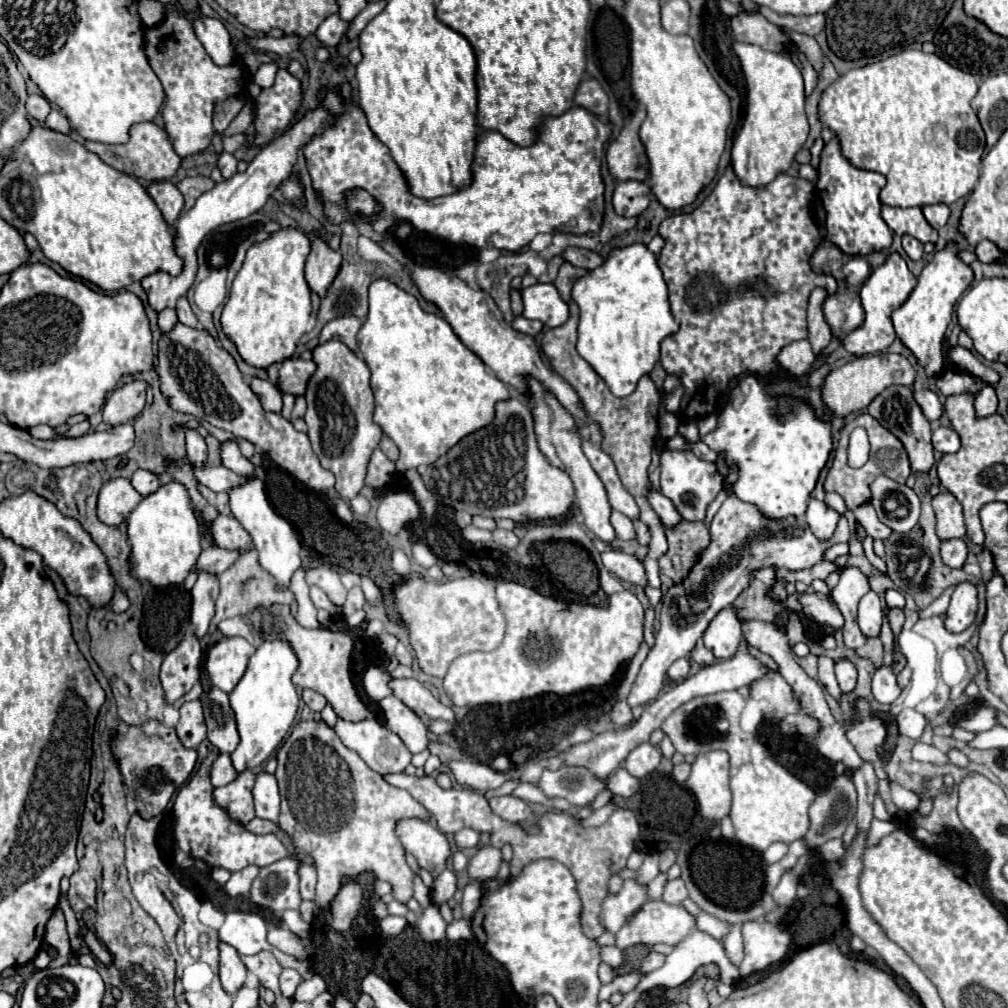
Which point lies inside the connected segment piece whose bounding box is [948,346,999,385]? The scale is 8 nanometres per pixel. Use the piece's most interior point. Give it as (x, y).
(965, 359)

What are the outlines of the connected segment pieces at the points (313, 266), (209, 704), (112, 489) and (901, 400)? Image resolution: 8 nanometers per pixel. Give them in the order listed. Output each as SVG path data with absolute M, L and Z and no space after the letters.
M319 232L311 238L311 254L307 256L305 264L305 278L311 288L319 298L323 298L323 292L327 292L327 284L335 280L335 272L339 272L341 264L341 254L331 250Z
M211 688L201 696L205 720L207 720L207 738L219 750L231 754L239 746L239 732L235 724L235 714L229 706L229 696L217 688Z
M115 478L101 488L99 498L101 500L97 500L97 516L101 518L101 522L119 526L143 496L131 486L127 478Z
M889 386L885 388L883 394L879 394L871 404L869 404L869 414L873 418L879 420L881 426L885 426L889 432L893 432L901 444L905 446L907 454L909 454L909 464L911 470L915 474L927 474L933 464L933 444L931 444L931 428L929 428L929 420L923 416L919 404L913 398L913 390L909 386Z

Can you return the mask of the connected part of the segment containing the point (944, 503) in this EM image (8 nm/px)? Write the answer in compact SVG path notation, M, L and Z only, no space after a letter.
M939 492L937 496L933 496L933 510L937 516L937 536L941 540L965 536L961 504L951 492Z

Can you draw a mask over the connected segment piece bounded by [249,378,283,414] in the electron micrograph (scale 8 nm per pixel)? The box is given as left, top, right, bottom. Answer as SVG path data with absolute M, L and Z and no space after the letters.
M251 378L249 382L251 390L255 392L255 396L261 400L263 410L267 412L281 412L283 400L281 400L281 392L269 382L269 380L261 380L261 378Z

